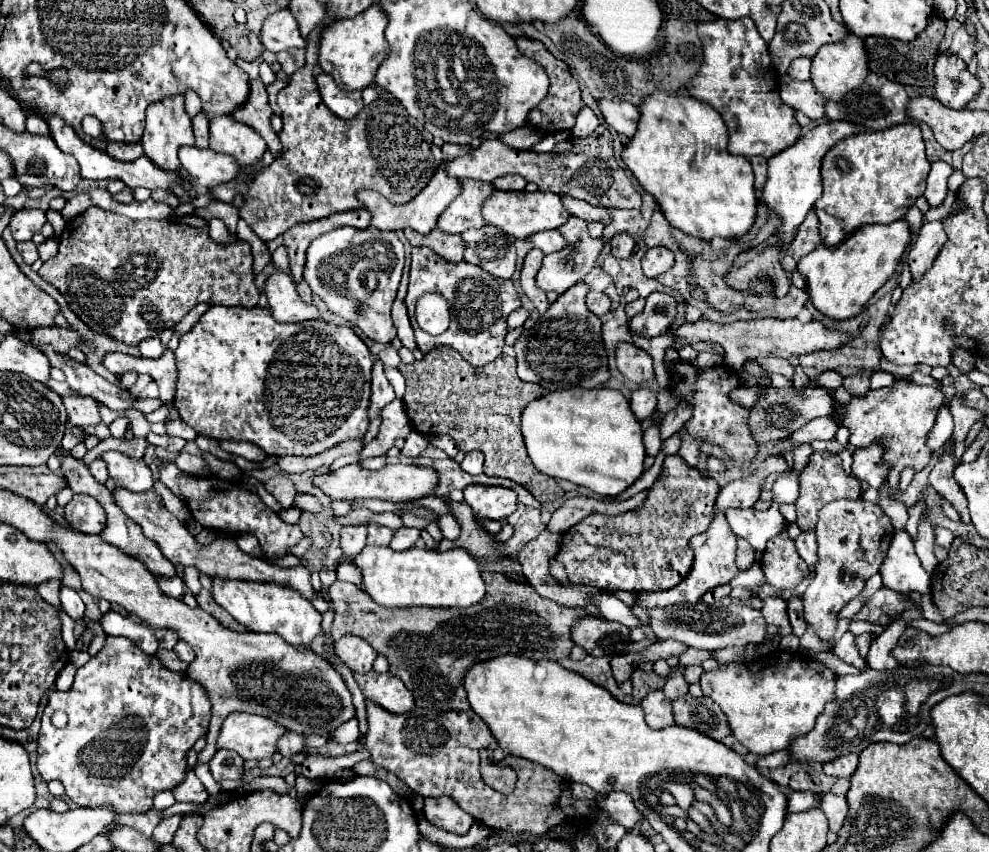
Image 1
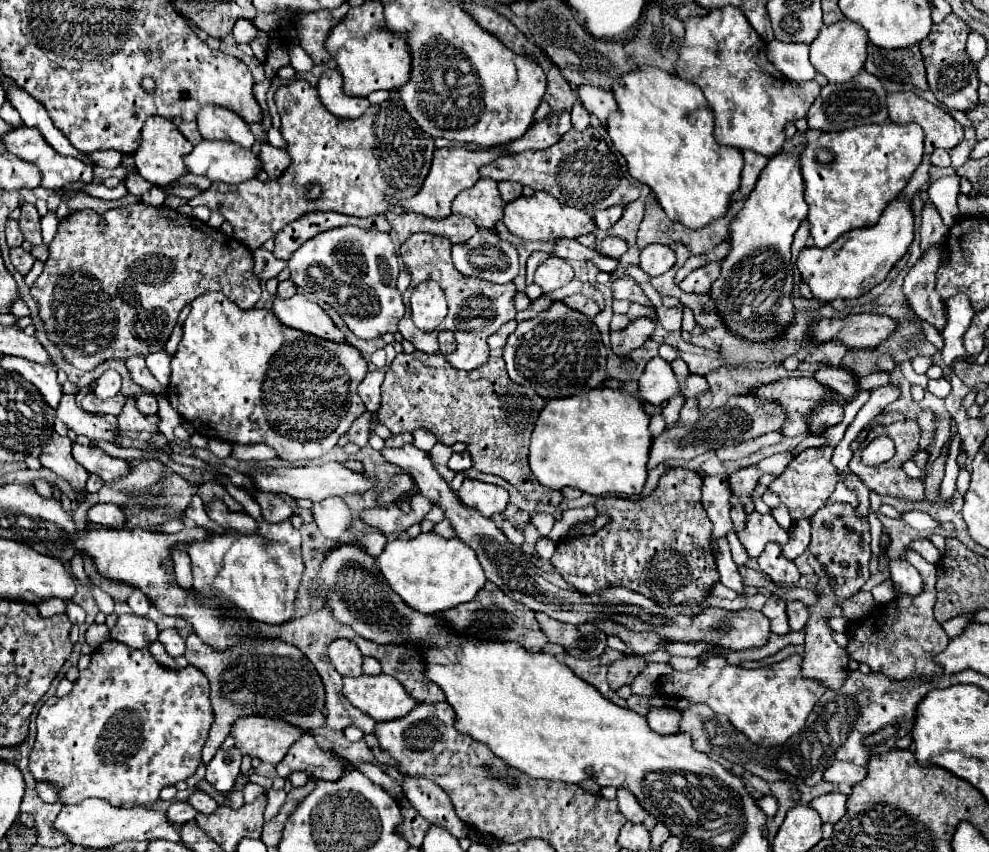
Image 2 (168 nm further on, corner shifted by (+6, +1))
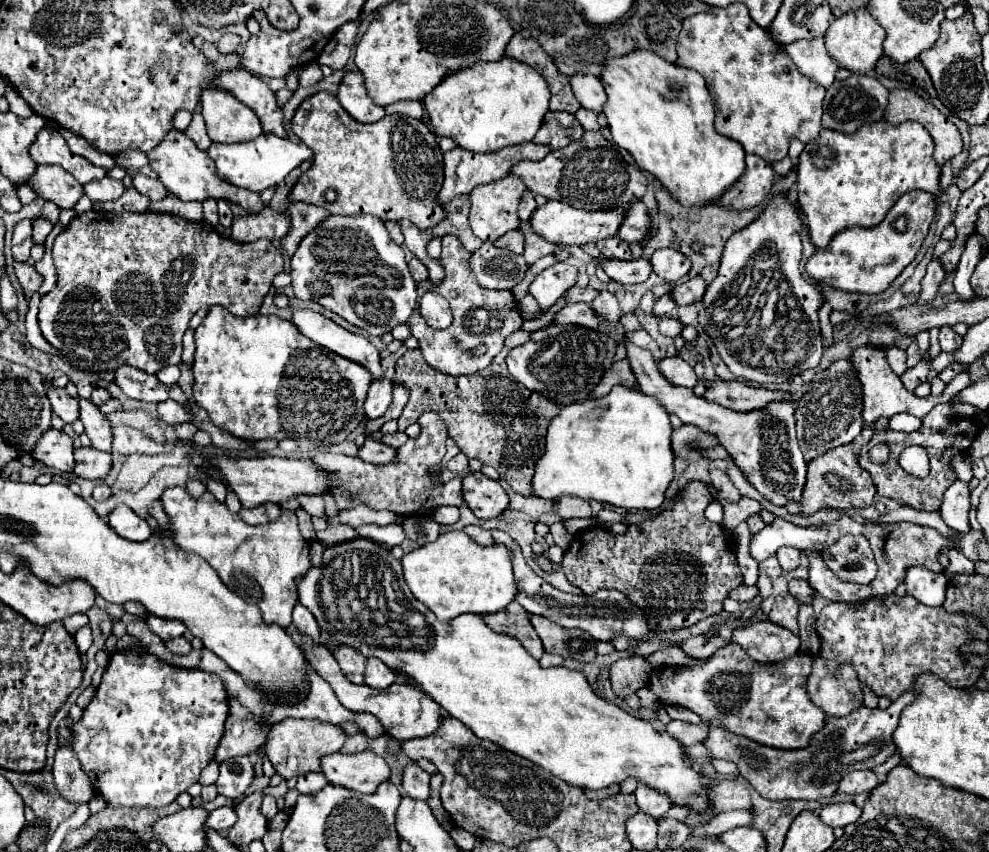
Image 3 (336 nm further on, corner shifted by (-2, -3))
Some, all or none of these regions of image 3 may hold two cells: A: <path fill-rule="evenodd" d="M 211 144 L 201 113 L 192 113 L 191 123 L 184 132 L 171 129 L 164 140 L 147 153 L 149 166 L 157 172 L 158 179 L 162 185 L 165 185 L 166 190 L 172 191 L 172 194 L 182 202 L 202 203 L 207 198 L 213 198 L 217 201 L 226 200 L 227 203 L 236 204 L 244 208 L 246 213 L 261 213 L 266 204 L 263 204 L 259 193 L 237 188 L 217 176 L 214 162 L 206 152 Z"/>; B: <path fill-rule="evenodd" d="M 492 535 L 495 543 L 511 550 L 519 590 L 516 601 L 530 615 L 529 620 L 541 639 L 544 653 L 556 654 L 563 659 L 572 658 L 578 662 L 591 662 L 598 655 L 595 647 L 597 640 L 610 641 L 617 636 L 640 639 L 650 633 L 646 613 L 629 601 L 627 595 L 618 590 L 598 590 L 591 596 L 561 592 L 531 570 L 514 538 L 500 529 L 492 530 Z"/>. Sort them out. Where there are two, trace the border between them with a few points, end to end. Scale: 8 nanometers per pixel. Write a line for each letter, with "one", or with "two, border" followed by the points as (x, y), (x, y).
A: two, border (183, 133), (200, 149), (205, 151)
B: two, border (530, 615), (544, 615), (563, 627), (583, 629), (596, 640)

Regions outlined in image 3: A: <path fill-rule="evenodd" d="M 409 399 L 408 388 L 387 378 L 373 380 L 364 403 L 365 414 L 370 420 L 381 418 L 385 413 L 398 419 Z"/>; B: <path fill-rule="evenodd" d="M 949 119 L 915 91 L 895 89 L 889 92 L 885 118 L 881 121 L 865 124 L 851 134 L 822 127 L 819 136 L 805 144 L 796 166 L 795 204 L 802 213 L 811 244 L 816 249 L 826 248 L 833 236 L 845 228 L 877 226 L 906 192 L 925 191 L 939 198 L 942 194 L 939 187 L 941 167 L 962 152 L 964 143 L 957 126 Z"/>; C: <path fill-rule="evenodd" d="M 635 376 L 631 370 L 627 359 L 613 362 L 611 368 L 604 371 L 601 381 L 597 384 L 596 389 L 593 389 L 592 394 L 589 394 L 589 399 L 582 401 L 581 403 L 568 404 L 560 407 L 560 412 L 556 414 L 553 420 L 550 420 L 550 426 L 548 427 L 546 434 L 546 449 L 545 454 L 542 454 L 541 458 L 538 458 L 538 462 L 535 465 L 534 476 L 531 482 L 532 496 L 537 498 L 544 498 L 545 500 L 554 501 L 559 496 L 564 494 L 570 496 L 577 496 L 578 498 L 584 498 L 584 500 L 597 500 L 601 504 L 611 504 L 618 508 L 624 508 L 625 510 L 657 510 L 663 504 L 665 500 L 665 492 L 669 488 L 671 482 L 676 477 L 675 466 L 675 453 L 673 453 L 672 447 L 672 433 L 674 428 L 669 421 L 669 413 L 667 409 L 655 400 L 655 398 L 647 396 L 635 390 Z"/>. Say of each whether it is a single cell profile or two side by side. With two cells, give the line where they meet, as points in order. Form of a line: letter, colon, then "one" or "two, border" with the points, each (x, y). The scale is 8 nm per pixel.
A: two, border (393, 381), (391, 402), (386, 410), (387, 412)
B: two, border (885, 118), (893, 124), (907, 120), (918, 122), (932, 139), (932, 157), (941, 165)
C: two, border (632, 388), (617, 384), (604, 395), (589, 399)

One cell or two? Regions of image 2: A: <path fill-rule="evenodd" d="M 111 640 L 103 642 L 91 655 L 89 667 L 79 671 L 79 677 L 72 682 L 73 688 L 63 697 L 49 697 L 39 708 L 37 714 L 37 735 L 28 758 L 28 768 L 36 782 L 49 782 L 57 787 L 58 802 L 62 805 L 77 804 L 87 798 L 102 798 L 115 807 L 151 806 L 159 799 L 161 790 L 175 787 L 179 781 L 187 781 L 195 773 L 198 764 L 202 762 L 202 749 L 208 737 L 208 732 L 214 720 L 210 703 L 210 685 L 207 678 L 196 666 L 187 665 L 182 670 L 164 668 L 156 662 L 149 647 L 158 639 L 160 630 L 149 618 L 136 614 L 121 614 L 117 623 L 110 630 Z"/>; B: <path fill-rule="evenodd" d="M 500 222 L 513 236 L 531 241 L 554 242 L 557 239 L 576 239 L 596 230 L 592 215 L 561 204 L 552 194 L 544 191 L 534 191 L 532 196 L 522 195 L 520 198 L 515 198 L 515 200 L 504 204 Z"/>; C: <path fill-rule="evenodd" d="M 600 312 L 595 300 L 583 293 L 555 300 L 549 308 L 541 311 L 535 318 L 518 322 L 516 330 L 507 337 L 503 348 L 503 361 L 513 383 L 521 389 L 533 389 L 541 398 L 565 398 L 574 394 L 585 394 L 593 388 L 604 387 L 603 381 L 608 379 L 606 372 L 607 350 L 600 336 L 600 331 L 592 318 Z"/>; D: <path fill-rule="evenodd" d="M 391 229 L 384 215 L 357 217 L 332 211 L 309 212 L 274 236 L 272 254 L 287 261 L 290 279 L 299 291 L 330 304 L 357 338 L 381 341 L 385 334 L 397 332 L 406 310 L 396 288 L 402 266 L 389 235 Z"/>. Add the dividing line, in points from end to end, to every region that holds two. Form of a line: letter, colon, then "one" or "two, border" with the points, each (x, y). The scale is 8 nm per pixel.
A: two, border (111, 639), (122, 641), (133, 648), (148, 648)
B: one
C: two, border (564, 300), (567, 305), (581, 311), (591, 319)
D: two, border (388, 233), (349, 224), (333, 227), (321, 231), (301, 243), (292, 252), (288, 261)

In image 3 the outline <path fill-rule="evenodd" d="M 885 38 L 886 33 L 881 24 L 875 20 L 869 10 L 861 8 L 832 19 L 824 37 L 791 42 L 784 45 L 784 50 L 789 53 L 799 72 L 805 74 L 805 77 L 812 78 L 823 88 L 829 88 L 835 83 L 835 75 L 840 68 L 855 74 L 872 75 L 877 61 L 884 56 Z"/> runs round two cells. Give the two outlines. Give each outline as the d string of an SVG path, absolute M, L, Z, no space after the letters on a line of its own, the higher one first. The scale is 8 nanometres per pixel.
M866 8L852 10L841 15L840 18L832 19L829 29L824 35L826 50L830 57L838 62L841 69L865 75L872 75L877 61L884 56L883 41L885 38L884 28Z
M824 37L791 42L784 45L784 50L805 77L812 78L823 88L829 88L835 83L835 75L840 66L826 50Z

